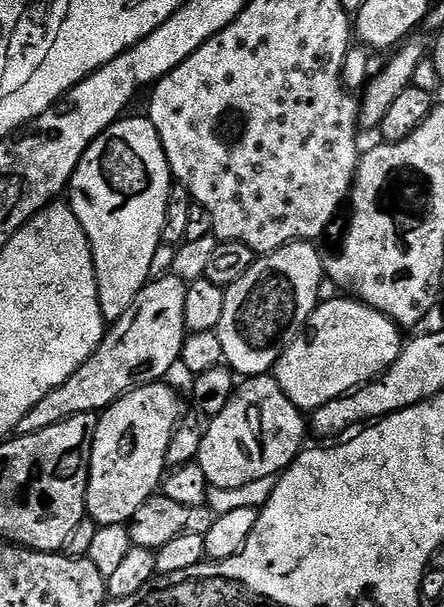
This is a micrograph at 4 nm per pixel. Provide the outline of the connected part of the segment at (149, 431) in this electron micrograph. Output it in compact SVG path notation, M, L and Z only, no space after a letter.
M164 381L152 382L146 386L136 386L121 398L116 398L110 406L100 411L97 427L93 433L93 447L89 457L89 483L85 493L85 512L98 527L126 524L133 519L135 512L143 508L146 500L154 497L167 473L167 444L177 423L182 419L181 402L171 387Z

